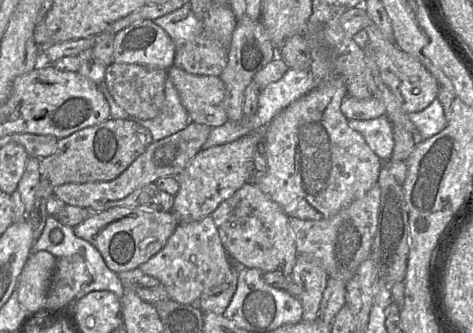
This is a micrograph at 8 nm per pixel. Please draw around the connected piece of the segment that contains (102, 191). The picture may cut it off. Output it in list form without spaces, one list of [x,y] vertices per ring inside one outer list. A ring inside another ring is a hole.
[[[191,121],[184,129],[158,141],[153,141],[122,174],[111,181],[67,183],[57,186],[53,194],[66,205],[90,208],[98,201],[120,200],[135,190],[155,183],[159,178],[178,175],[190,164],[204,147],[211,129],[209,126]]]

